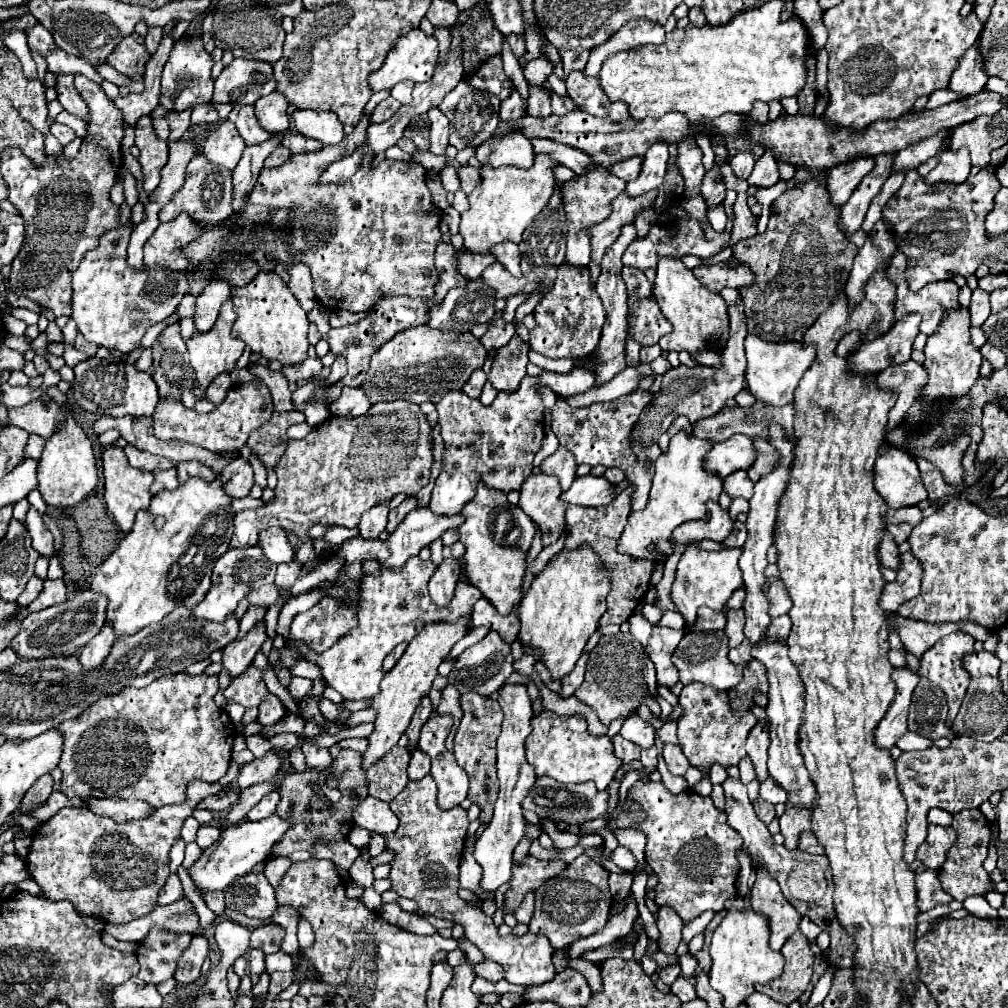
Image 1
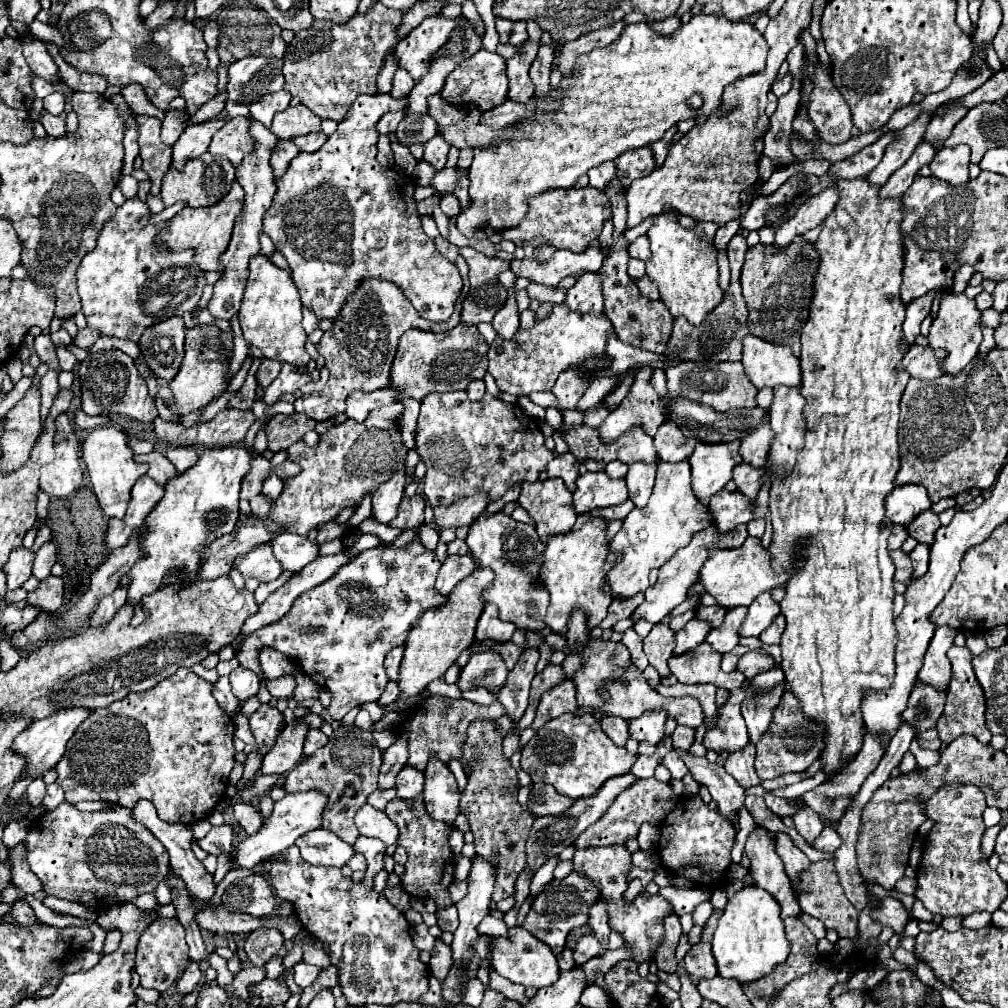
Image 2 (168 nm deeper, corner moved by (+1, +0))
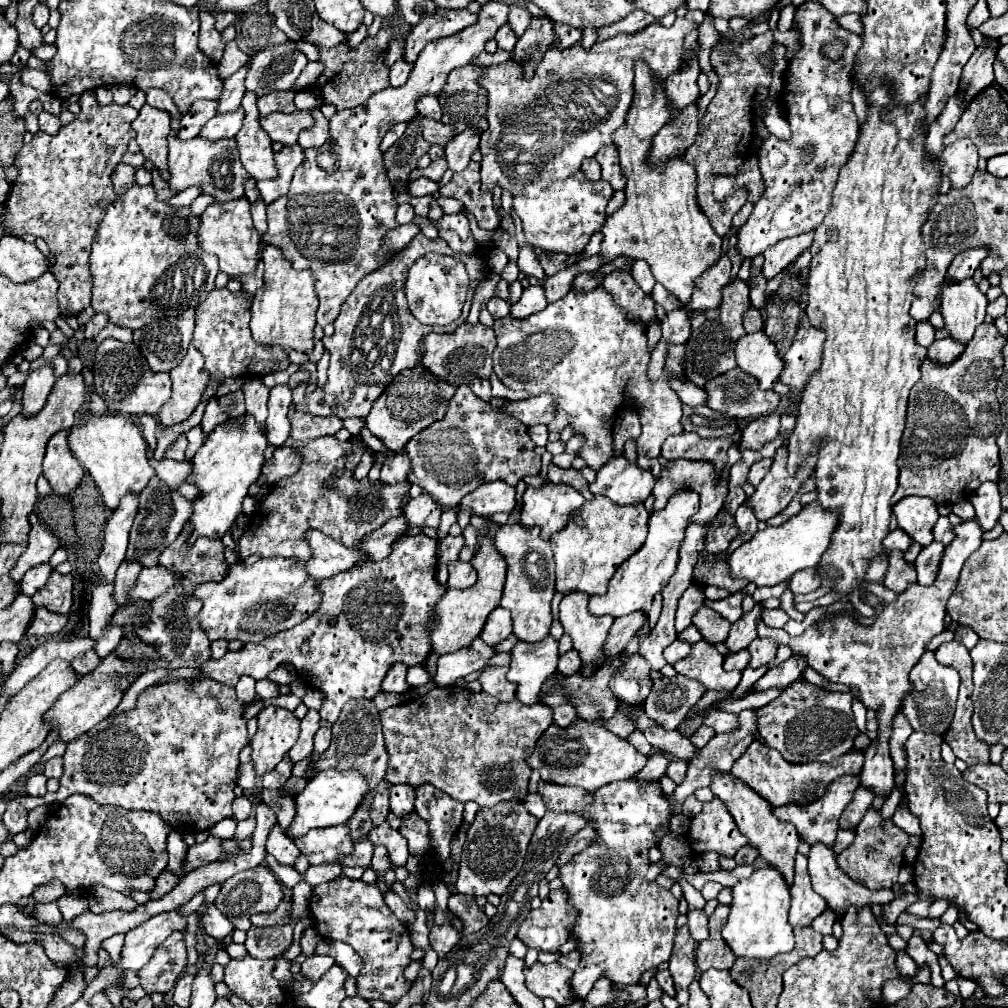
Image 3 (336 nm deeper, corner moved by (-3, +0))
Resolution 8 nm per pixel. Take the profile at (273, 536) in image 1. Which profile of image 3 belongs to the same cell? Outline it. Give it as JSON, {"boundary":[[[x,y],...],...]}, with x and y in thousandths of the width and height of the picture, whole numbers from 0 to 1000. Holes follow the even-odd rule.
{"boundary":[[[306,528],[306,540],[310,544],[310,554],[304,558],[304,563],[315,577],[365,558],[365,552],[359,546],[343,544],[337,536],[319,528]]]}

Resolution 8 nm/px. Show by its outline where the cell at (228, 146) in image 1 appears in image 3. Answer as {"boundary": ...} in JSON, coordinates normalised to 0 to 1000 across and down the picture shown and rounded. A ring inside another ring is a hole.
{"boundary":[[[244,91],[240,97],[244,117],[240,129],[234,133],[234,143],[236,143],[238,159],[250,177],[272,179],[276,175],[276,169],[272,163],[270,139],[266,139],[266,133],[256,123],[258,113],[254,107],[254,97],[256,95],[252,91]]]}

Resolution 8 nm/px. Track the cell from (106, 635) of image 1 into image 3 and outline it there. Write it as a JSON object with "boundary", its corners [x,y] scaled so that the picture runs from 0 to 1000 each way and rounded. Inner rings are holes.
{"boundary":[[[123,556],[119,560],[119,563],[115,565],[115,581],[113,581],[113,591],[117,599],[125,599],[125,591],[123,587],[127,587],[127,583],[131,581],[131,575],[135,575],[135,569],[139,569],[141,562],[139,558],[135,560],[135,556]]]}

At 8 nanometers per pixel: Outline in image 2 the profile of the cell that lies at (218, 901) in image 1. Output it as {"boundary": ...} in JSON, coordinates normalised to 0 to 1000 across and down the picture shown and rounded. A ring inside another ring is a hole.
{"boundary":[[[139,794],[133,802],[131,802],[131,810],[133,813],[141,815],[147,823],[149,823],[167,843],[169,861],[171,861],[175,869],[179,869],[185,877],[185,883],[198,891],[198,893],[208,893],[212,887],[214,887],[214,877],[212,877],[212,869],[206,866],[200,855],[192,849],[190,843],[188,843],[188,835],[190,835],[190,821],[188,819],[183,819],[183,817],[171,817],[171,815],[163,815],[157,811],[157,806],[147,794]]]}

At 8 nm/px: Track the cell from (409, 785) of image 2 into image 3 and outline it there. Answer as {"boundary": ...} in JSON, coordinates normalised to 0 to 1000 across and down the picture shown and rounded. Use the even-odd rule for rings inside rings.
{"boundary":[[[395,778],[395,780],[387,780],[387,804],[401,812],[409,806],[409,798],[411,798],[411,782],[405,778]]]}

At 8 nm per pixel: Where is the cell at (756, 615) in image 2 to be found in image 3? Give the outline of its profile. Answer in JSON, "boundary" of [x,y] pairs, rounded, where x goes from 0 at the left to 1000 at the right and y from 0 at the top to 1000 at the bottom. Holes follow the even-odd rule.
{"boundary":[[[750,601],[746,607],[740,607],[732,617],[726,619],[722,633],[718,635],[722,649],[730,649],[730,647],[742,643],[742,639],[752,631],[750,629],[750,613],[754,611],[754,607],[756,607],[756,603]]]}

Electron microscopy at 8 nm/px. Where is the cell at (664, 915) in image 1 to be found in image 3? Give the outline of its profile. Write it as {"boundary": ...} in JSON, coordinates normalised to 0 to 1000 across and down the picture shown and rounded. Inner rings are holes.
{"boundary":[[[677,919],[671,925],[671,933],[669,933],[669,944],[667,950],[663,952],[665,956],[665,966],[669,970],[671,976],[671,992],[673,996],[683,996],[683,978],[690,968],[690,954],[688,954],[688,940],[690,935],[685,929],[683,919]]]}

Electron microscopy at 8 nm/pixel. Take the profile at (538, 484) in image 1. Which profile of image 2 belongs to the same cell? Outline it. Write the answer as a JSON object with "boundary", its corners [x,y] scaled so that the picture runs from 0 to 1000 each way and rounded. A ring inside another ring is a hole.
{"boundary":[[[556,474],[520,478],[514,500],[532,516],[532,528],[540,540],[546,532],[565,528],[571,518],[567,488]]]}

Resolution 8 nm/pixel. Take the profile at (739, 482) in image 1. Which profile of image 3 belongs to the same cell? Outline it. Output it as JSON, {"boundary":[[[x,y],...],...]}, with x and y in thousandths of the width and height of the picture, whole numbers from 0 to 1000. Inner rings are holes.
{"boundary":[[[758,454],[758,456],[750,458],[750,460],[744,464],[744,470],[742,470],[742,478],[744,478],[746,482],[752,482],[752,480],[754,480],[754,476],[756,476],[756,474],[762,470],[764,462],[766,462],[766,454]]]}

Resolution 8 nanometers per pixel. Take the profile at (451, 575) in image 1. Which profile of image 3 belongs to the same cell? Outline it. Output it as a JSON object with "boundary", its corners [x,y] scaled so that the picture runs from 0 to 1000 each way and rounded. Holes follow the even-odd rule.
{"boundary":[[[458,556],[446,558],[444,560],[444,565],[446,565],[444,583],[462,585],[462,583],[466,583],[466,581],[472,579],[472,565],[468,563],[466,558],[458,558]]]}

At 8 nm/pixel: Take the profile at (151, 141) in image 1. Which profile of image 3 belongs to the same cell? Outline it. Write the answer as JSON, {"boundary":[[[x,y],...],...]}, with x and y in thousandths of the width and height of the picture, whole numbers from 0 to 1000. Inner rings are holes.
{"boundary":[[[143,103],[139,107],[137,117],[131,121],[131,127],[135,129],[135,141],[141,153],[151,159],[151,163],[159,167],[163,179],[167,179],[169,171],[165,167],[165,137],[169,131],[169,113],[165,109],[157,109]]]}

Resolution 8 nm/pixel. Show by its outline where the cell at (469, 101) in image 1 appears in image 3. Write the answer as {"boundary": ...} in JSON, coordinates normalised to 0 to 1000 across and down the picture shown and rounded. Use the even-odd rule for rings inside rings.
{"boundary":[[[429,93],[419,95],[413,101],[413,109],[415,109],[415,113],[425,115],[429,119],[437,119],[437,115],[438,115],[438,109],[437,109],[437,103],[435,103],[435,95],[429,95]]]}

